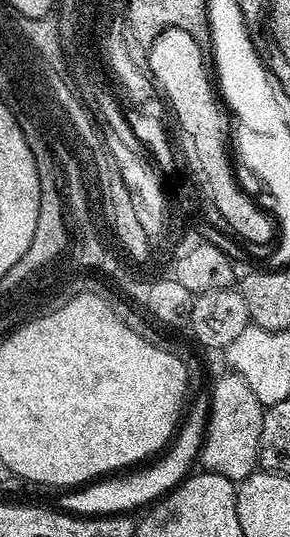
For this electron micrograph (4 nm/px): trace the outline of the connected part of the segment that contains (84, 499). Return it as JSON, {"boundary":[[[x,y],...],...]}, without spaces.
{"boundary":[[[199,400],[191,407],[192,420],[188,420],[188,428],[178,428],[163,455],[140,467],[140,476],[132,476],[132,480],[116,480],[116,484],[100,484],[100,488],[88,488],[88,492],[80,492],[80,496],[68,496],[63,511],[69,514],[128,514],[133,511],[131,508],[140,508],[143,504],[148,506],[167,496],[193,471],[192,463],[197,463],[204,441],[209,400]]]}

